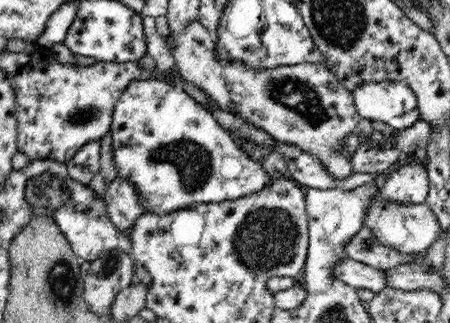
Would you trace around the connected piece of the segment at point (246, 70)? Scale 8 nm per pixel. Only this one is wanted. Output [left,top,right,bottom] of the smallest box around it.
[172,20,361,179]

